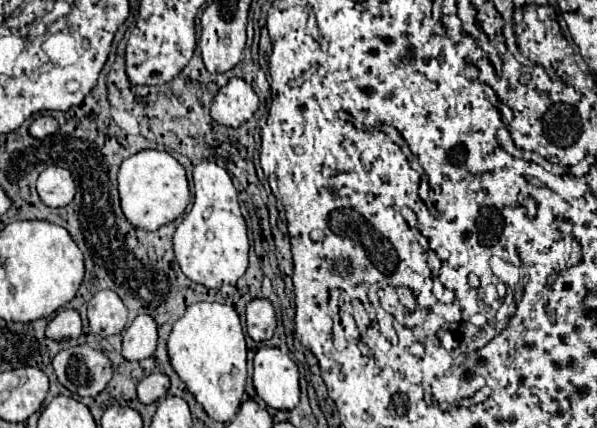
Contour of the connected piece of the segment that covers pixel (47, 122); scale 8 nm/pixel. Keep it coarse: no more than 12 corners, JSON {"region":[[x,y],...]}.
{"region":[[39,116],[29,126],[29,134],[39,140],[59,130],[57,120]]}

